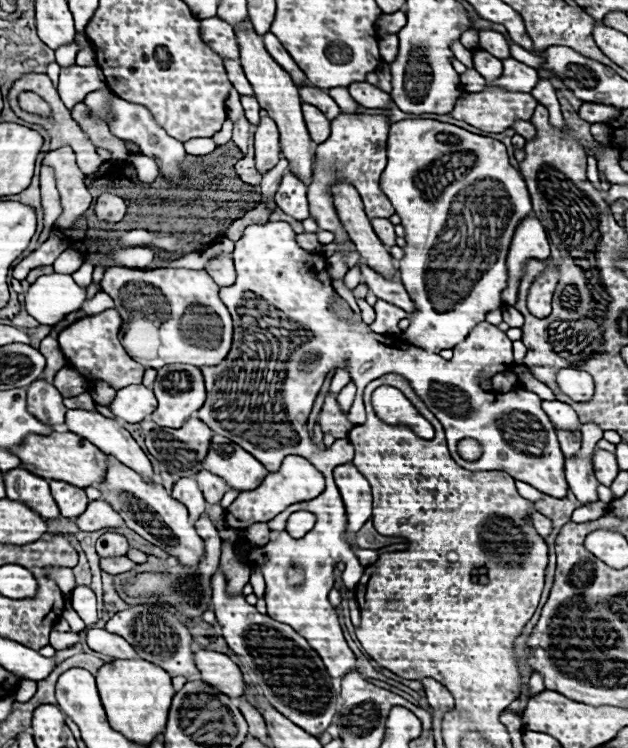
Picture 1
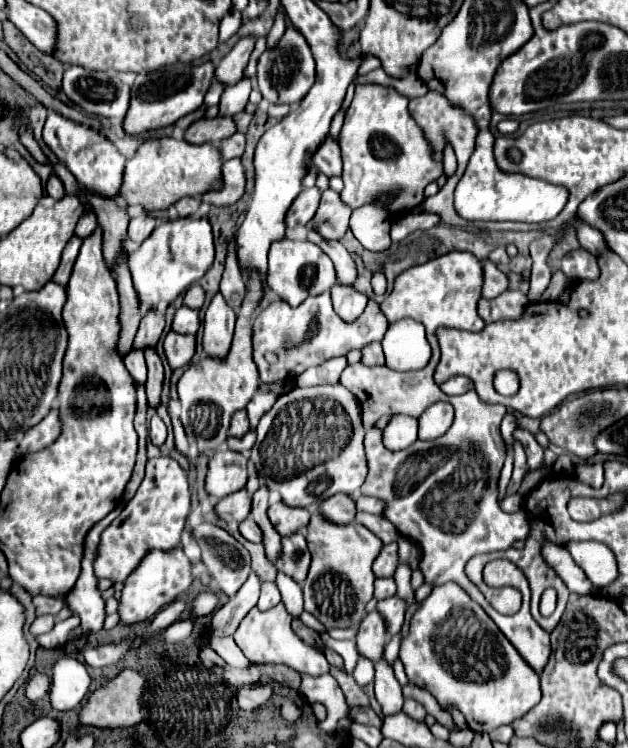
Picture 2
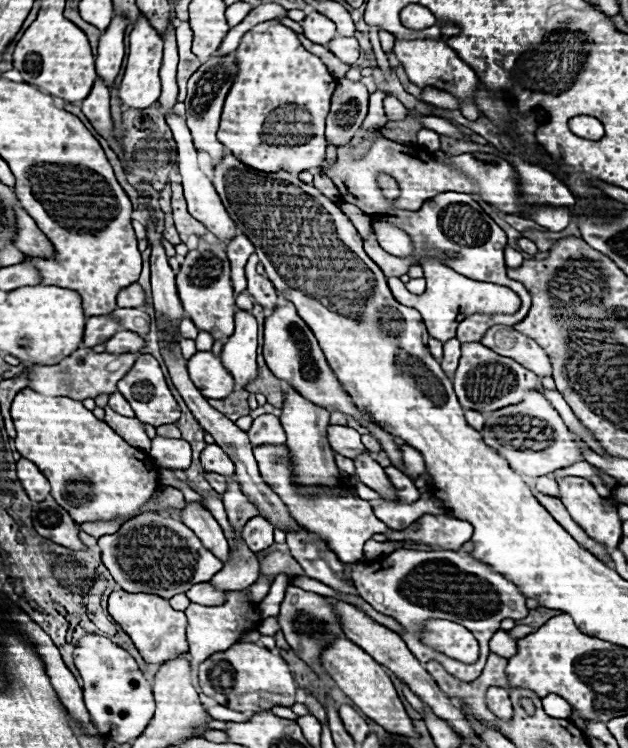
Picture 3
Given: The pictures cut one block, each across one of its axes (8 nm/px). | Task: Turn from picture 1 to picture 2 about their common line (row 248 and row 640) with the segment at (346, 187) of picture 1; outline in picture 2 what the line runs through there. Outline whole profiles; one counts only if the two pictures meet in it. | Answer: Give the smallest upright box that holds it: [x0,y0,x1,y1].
[358,610,388,660]

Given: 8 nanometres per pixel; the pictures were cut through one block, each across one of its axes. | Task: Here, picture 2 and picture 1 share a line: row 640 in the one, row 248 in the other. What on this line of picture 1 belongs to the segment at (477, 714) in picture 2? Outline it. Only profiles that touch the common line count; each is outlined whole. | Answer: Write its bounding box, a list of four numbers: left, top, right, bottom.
[380,118,532,352]

